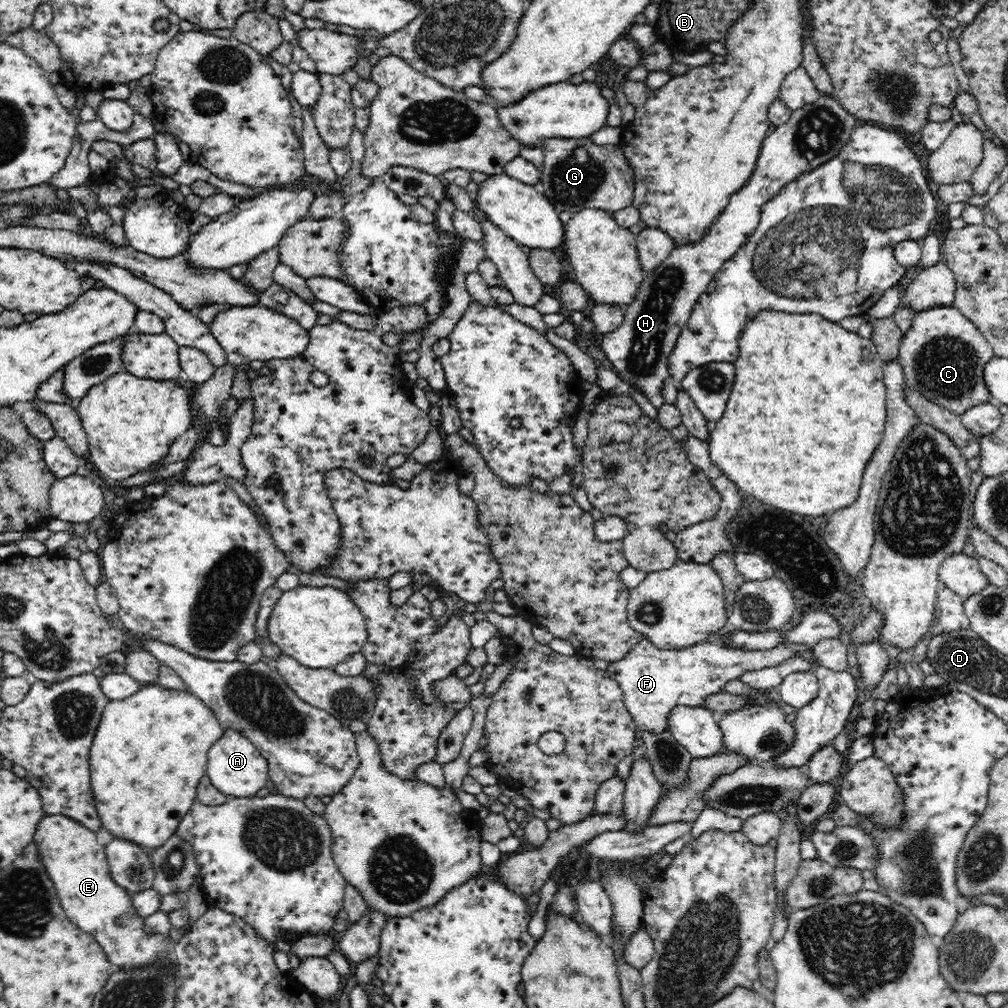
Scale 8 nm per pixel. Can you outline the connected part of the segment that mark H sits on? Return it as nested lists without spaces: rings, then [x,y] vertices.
[[[819,93],[816,101],[801,106],[792,111],[790,118],[777,126],[771,134],[763,140],[760,156],[756,162],[754,172],[748,182],[736,194],[730,196],[730,202],[720,214],[718,220],[706,230],[705,238],[694,245],[676,246],[672,253],[654,271],[645,274],[644,280],[638,287],[634,302],[624,308],[625,315],[622,324],[612,332],[603,334],[601,351],[614,365],[616,373],[622,381],[630,386],[638,386],[640,392],[655,406],[660,408],[666,402],[662,398],[661,390],[666,379],[670,377],[669,356],[676,344],[677,338],[692,314],[698,298],[704,294],[706,287],[712,282],[714,274],[718,273],[734,254],[738,254],[740,247],[750,240],[750,236],[760,222],[762,205],[779,193],[779,190],[788,182],[796,180],[802,173],[810,172],[813,168],[828,162],[841,152],[841,148],[848,142],[850,134],[856,128],[856,119],[842,108],[842,105],[830,95]]]

